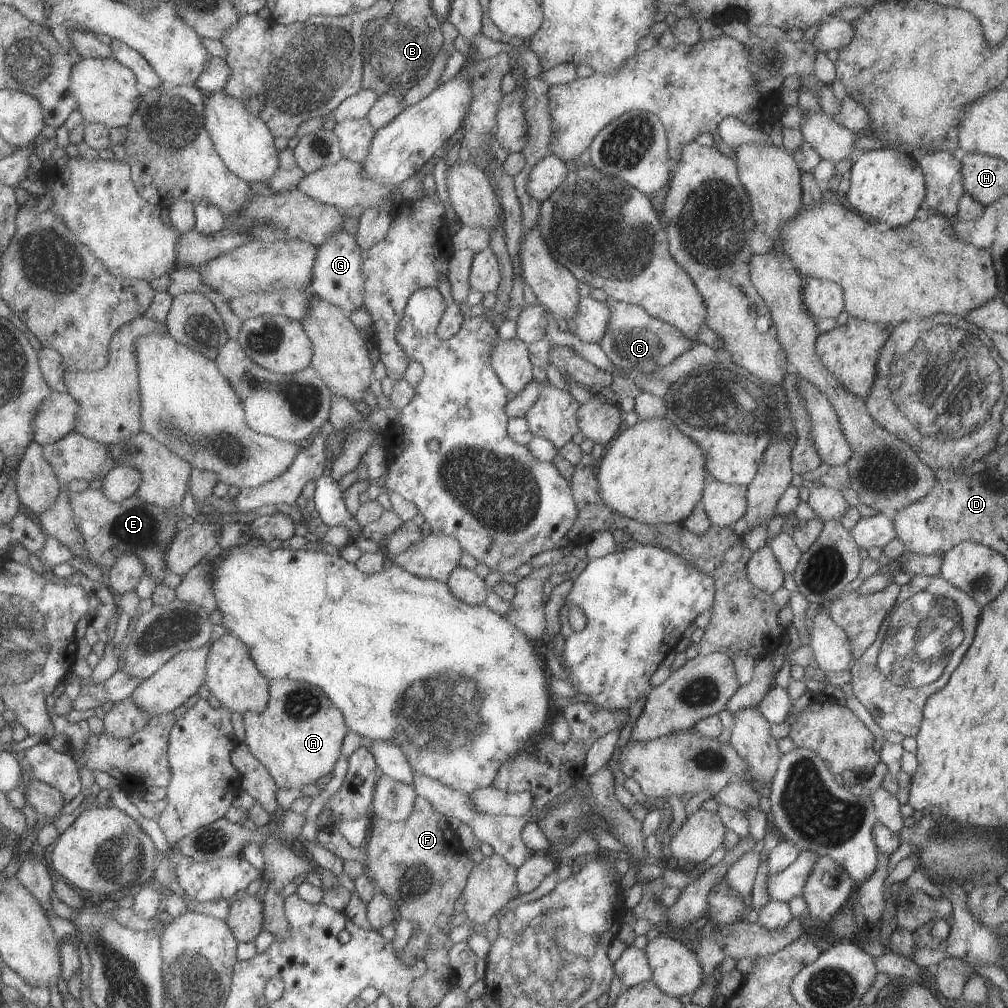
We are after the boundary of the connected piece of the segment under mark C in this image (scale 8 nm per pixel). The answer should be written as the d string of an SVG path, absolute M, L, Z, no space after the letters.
M610 296L604 304L610 306L610 322L598 344L602 355L606 355L615 367L640 370L650 374L674 362L680 354L684 354L694 345L692 340L688 340L680 330L676 330L668 322L650 316L642 306L618 302Z

